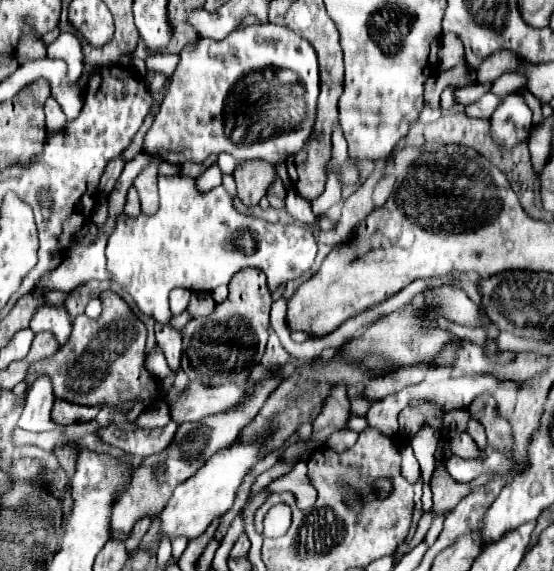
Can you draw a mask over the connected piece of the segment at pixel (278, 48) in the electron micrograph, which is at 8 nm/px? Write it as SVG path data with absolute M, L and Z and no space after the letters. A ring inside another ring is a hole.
M254 24L234 30L226 40L210 40L202 36L194 44L182 48L170 90L152 128L144 136L142 150L170 164L184 164L188 160L204 162L210 154L220 152L232 154L238 162L262 158L272 164L284 164L286 156L298 152L314 130L318 92L318 56L308 40L290 32L286 26ZM264 68L292 70L300 76L306 90L302 122L282 122L282 116L276 122L272 120L272 114L262 114L262 104L258 100L252 100L252 84L244 84L244 80L250 72Z

